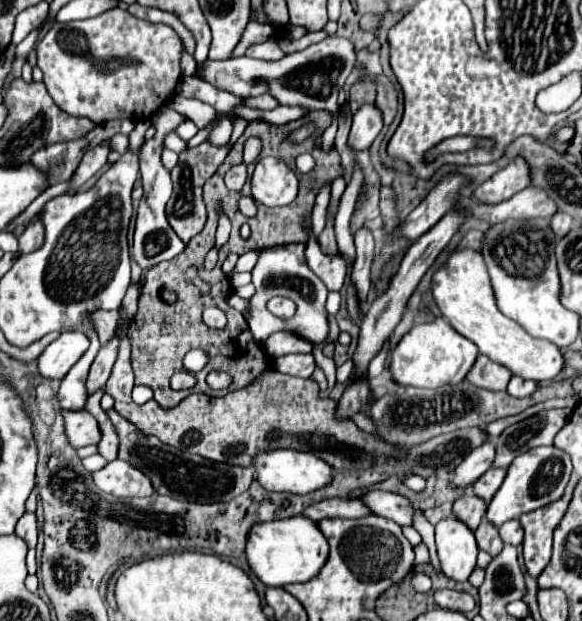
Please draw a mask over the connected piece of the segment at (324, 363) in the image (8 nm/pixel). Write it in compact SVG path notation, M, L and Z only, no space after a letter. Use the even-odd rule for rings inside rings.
M314 346L312 354L315 357L316 365L319 366L325 373L328 380L329 390L336 383L336 366L334 361L326 357L318 346Z

